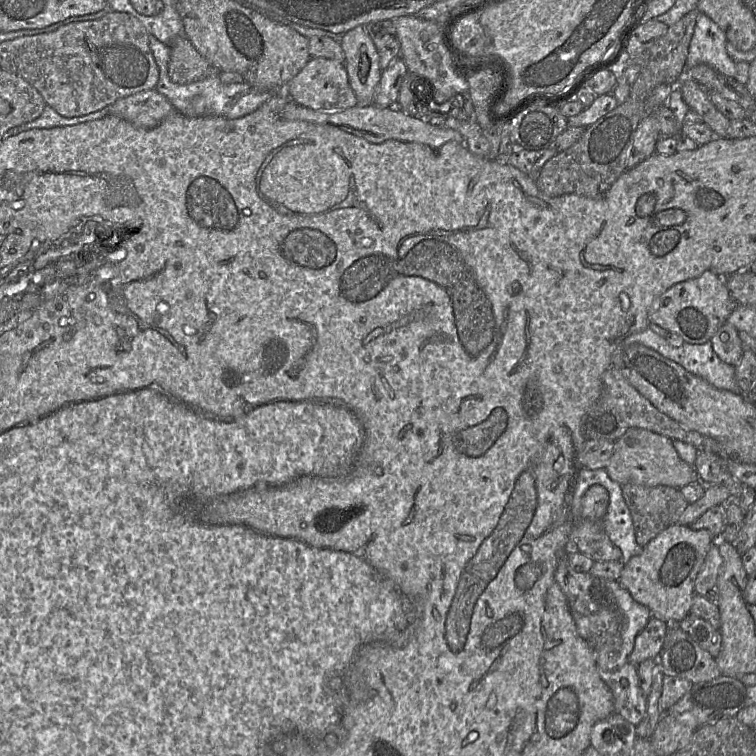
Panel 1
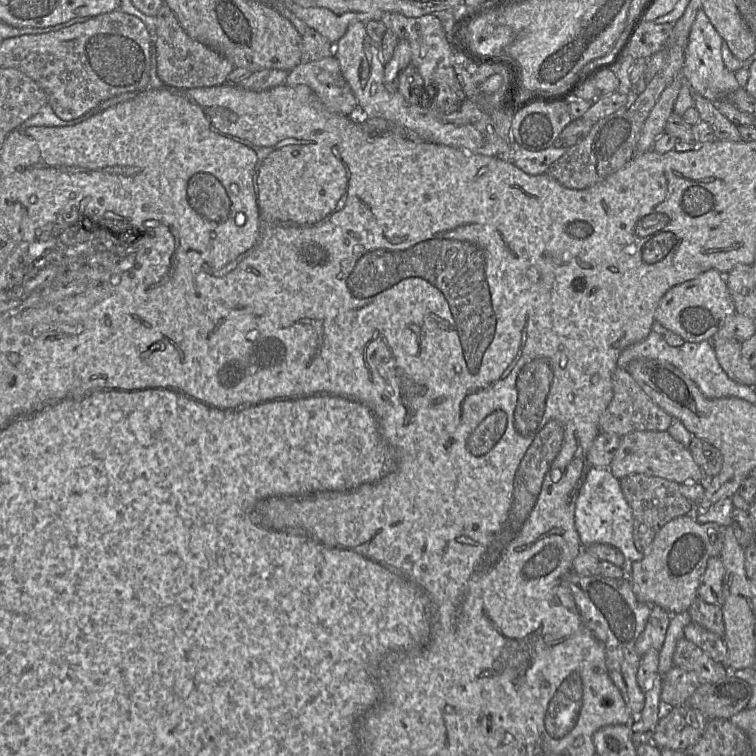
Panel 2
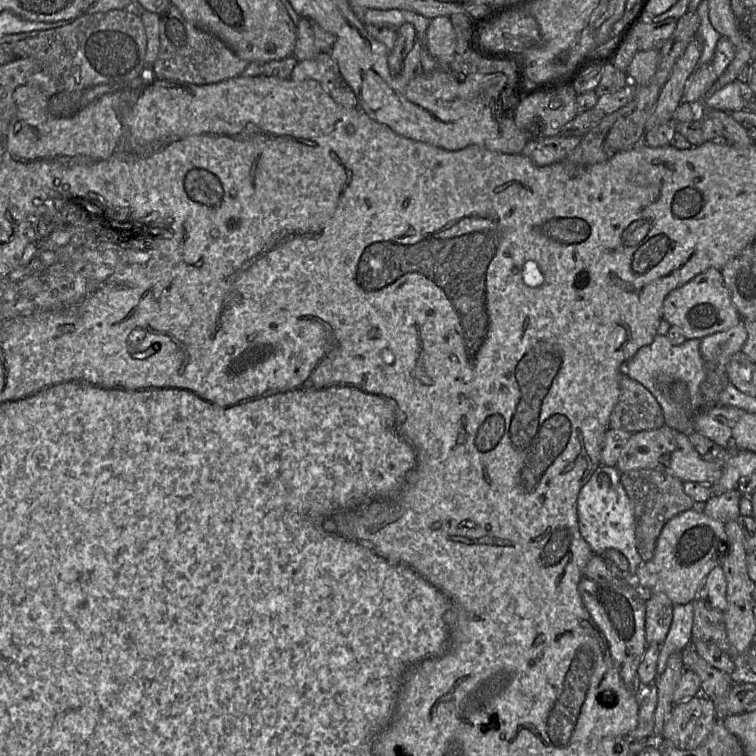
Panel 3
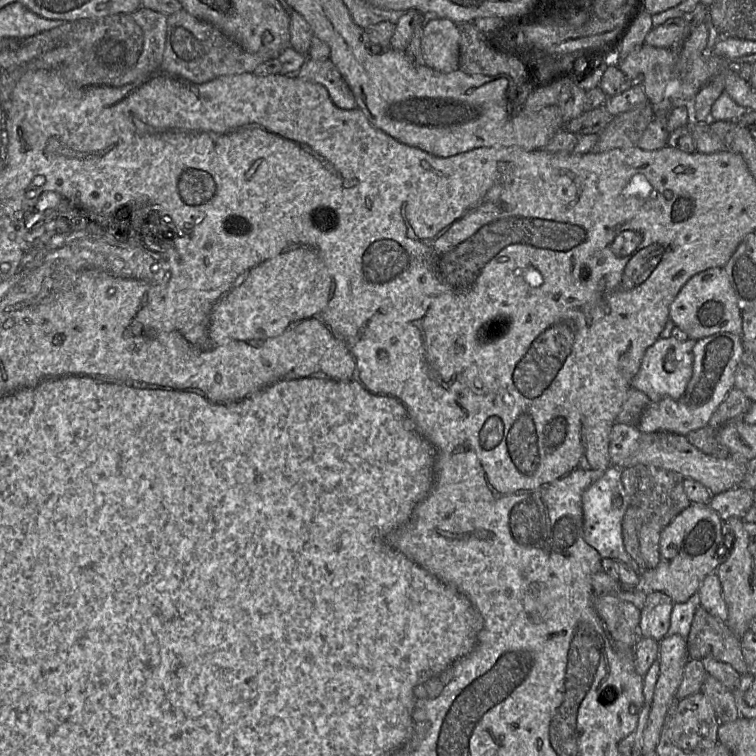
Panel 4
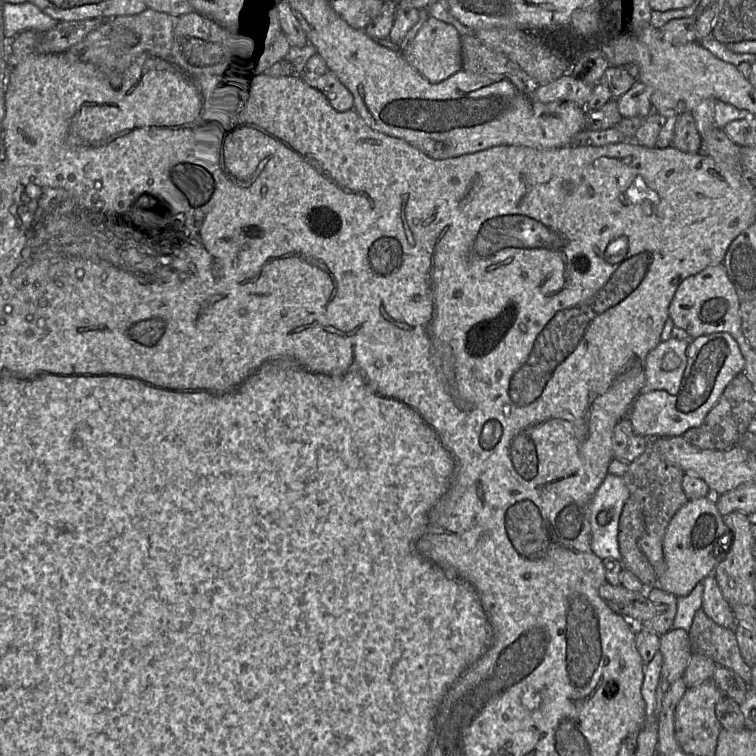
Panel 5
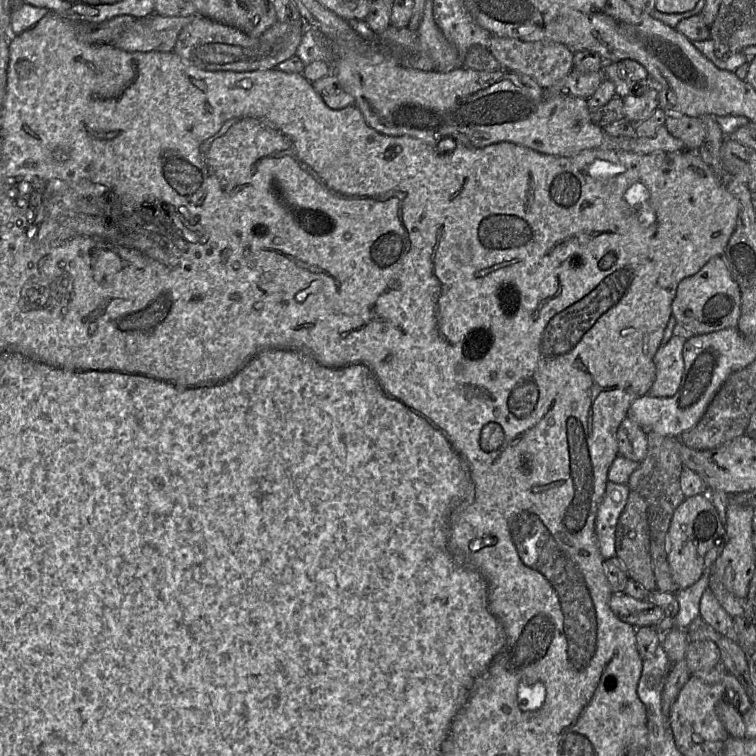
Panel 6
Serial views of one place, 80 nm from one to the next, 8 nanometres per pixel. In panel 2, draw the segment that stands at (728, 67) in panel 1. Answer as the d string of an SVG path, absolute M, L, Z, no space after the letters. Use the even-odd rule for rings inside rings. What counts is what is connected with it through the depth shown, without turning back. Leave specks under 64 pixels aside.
M700 9L691 27L686 46L685 62L680 70L683 84L687 83L694 93L698 93L713 103L727 100L729 95L740 88L735 73L724 64L721 46L723 38L711 24L707 15Z

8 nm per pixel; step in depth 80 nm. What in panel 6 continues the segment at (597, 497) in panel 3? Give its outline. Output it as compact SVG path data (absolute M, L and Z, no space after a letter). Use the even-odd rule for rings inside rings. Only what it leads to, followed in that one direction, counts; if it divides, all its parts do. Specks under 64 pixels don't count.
M607 481L595 520L599 549L604 560L616 556L616 525L627 503L629 492L630 489L627 484L616 484Z

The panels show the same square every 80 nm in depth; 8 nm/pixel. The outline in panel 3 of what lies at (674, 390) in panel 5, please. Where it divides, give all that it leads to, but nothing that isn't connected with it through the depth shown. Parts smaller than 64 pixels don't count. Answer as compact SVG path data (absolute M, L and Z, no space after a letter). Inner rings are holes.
M657 334L653 342L641 347L636 354L621 366L621 372L648 389L661 406L661 399L673 400L662 391L662 383L683 381L698 389L708 378L708 367L700 353L700 339L686 339L681 345L673 345L667 335Z

